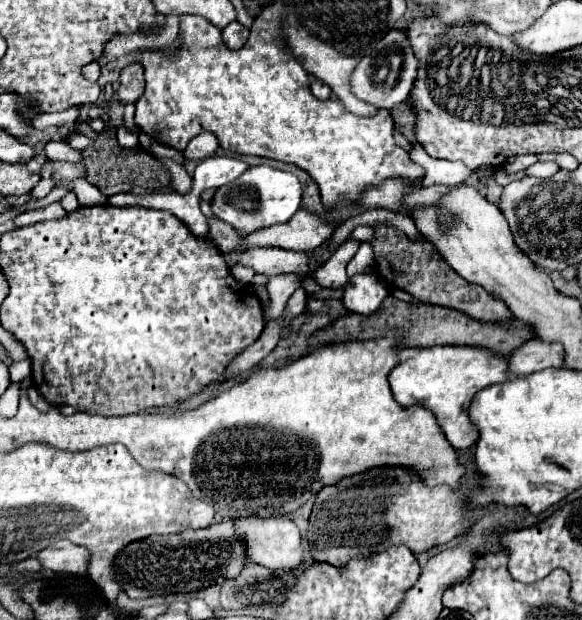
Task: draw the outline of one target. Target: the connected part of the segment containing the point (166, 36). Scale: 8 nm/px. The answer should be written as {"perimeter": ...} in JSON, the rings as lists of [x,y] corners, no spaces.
{"perimeter":[[[169,17],[165,29],[157,35],[119,35],[111,39],[99,59],[101,65],[123,57],[127,53],[139,51],[139,49],[161,49],[167,47],[171,41],[175,41],[179,35],[179,17]]]}

